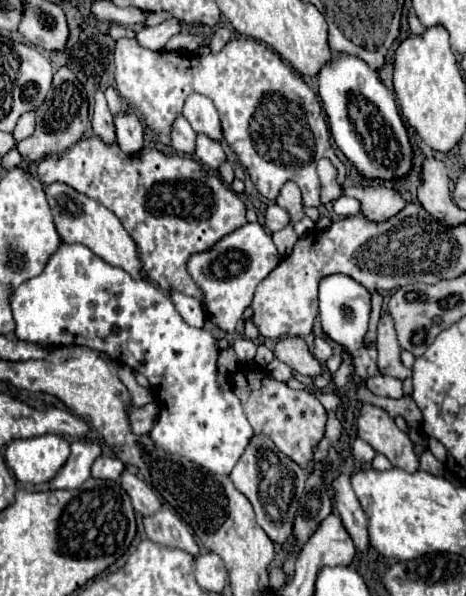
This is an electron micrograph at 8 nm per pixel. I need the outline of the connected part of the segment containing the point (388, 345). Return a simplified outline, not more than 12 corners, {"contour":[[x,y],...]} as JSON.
{"contour":[[388,313],[376,329],[378,371],[396,379],[412,377],[400,361],[394,321]]}

